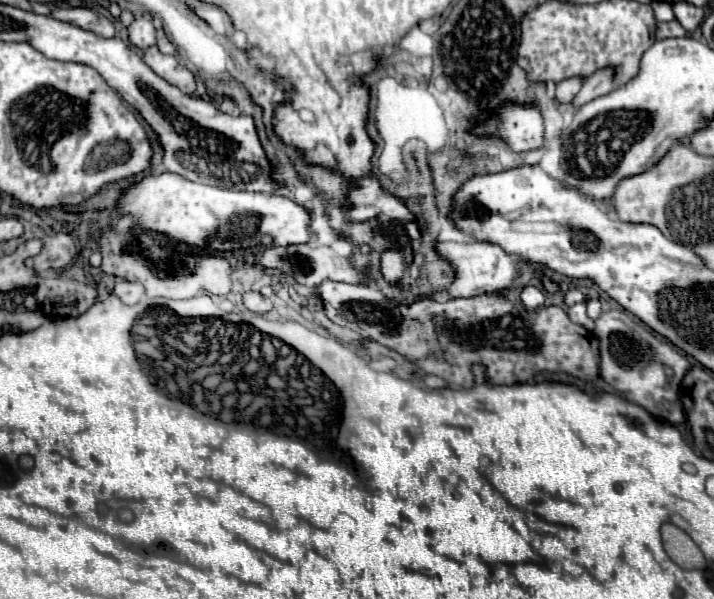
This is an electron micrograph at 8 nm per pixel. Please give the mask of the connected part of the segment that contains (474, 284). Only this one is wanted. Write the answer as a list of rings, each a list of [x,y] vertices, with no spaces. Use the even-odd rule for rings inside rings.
[[[436,242],[434,250],[438,256],[450,262],[454,268],[454,278],[448,288],[436,292],[436,294],[448,294],[452,298],[470,298],[478,294],[492,294],[500,292],[504,288],[512,286],[512,280],[518,276],[518,268],[514,264],[514,258],[510,258],[500,246],[496,244],[484,244],[484,242]]]

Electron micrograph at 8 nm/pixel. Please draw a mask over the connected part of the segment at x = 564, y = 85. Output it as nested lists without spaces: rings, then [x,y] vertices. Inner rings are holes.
[[[576,76],[574,82],[562,80],[562,82],[556,86],[556,100],[560,100],[560,102],[572,102],[580,88],[582,88],[582,78],[580,78],[580,76]]]

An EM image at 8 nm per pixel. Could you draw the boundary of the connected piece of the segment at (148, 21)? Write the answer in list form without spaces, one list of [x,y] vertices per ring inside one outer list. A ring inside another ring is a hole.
[[[150,14],[136,16],[134,22],[128,26],[128,36],[130,36],[130,44],[138,50],[156,44],[156,30],[152,24],[152,16]]]

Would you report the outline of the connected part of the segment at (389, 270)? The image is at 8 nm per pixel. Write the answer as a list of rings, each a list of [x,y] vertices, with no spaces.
[[[384,252],[382,254],[382,274],[388,282],[396,282],[408,272],[402,252]]]

